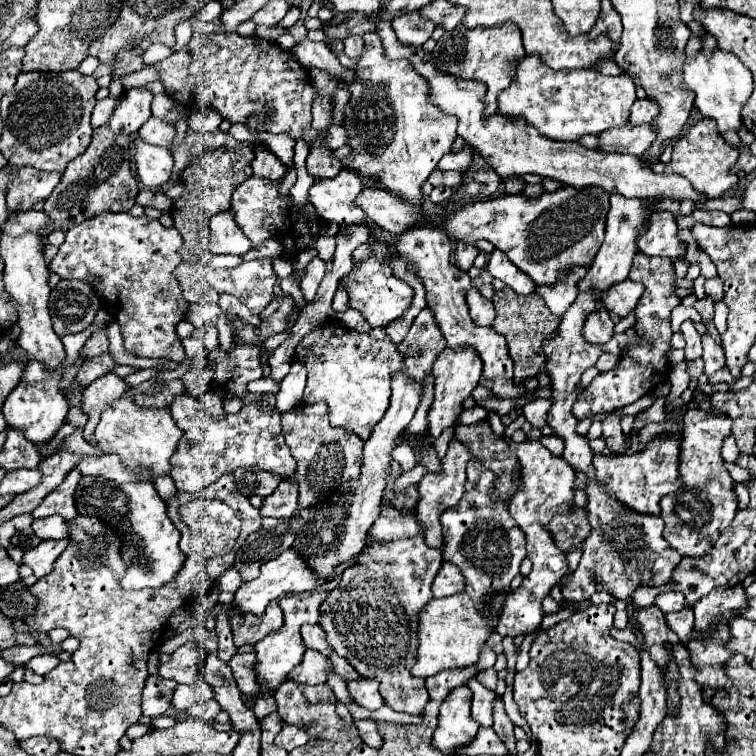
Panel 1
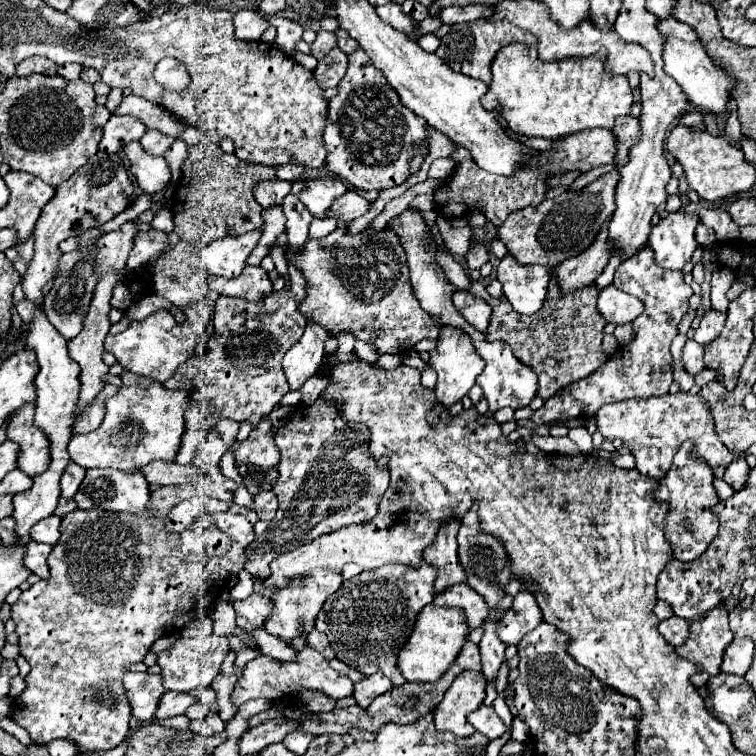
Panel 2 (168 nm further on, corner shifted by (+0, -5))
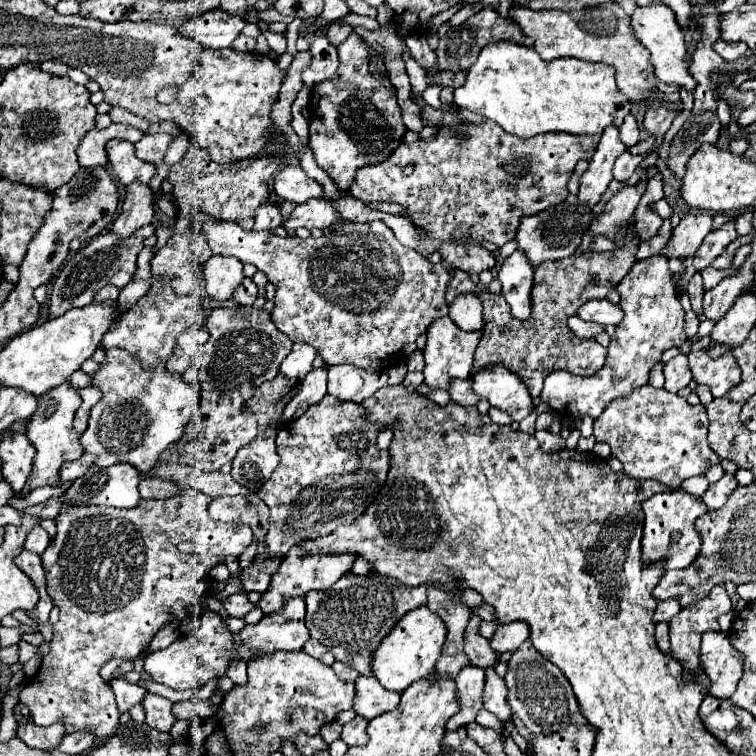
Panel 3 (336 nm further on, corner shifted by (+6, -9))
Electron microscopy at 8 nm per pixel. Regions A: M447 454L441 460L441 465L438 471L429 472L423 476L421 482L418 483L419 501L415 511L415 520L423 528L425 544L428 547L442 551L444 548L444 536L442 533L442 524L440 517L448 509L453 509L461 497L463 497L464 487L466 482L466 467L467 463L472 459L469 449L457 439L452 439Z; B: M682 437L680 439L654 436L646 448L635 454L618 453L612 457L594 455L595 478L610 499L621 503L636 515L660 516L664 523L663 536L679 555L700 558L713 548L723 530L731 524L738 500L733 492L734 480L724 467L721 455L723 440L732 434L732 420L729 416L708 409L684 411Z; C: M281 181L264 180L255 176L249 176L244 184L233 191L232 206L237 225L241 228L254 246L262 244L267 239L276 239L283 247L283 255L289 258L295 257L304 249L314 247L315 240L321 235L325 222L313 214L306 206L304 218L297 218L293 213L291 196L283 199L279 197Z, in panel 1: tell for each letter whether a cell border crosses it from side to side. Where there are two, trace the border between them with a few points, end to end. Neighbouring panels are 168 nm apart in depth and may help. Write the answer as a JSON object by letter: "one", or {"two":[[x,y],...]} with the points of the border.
{"A":"one","B":{"two":[[680,439],[678,478],[681,484],[678,490],[661,499],[660,515]]},"C":"one"}

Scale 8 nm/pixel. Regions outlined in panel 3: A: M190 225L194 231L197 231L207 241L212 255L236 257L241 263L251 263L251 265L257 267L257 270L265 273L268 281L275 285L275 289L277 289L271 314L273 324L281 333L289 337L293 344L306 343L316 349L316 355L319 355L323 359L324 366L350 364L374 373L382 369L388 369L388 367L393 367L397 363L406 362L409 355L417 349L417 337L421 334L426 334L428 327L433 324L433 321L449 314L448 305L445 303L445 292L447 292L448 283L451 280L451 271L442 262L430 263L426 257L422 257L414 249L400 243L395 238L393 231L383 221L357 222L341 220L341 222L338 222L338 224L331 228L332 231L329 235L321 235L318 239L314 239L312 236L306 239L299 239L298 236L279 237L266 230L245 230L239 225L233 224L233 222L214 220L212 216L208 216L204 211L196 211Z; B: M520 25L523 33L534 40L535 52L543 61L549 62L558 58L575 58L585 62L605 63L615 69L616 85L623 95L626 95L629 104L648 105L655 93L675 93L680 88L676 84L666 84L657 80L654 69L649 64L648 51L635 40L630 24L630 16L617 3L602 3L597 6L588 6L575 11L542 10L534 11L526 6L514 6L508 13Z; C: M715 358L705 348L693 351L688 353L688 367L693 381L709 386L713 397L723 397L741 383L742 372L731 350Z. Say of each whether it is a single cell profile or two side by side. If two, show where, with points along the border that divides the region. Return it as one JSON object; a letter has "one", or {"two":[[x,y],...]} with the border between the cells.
{"A":"one","B":"one","C":"one"}

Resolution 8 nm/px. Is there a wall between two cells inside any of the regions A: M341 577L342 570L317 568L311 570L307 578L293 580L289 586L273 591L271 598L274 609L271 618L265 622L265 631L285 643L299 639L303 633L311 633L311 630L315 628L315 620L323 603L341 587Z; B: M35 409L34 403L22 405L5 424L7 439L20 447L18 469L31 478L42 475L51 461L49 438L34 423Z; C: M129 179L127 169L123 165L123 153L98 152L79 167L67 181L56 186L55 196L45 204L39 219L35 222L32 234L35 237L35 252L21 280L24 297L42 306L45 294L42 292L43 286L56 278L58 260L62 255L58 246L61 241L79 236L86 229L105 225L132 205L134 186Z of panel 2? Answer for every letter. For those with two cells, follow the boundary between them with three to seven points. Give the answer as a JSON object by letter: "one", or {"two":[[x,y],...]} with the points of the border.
{"A":"one","B":"one","C":"one"}

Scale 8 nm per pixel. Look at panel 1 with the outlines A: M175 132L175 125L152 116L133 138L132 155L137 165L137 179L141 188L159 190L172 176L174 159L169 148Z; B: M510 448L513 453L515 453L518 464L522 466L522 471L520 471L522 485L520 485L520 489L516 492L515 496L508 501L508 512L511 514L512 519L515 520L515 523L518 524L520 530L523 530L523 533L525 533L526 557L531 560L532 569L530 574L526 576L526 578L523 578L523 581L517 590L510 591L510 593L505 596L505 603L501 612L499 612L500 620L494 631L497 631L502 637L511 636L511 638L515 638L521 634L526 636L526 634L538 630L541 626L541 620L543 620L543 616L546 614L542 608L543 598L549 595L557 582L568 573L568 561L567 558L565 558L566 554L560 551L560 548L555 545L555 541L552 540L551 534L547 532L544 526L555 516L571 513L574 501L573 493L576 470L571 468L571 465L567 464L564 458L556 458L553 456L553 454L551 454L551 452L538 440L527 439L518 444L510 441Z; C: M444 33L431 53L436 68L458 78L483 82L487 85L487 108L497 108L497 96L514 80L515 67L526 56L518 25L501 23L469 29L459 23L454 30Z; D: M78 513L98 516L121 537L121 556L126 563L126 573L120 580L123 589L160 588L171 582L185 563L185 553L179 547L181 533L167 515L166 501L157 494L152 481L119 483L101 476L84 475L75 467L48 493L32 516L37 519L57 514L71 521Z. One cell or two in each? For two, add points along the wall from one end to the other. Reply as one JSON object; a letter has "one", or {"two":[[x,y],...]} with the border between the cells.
{"A":{"two":[[137,136],[146,143],[168,149]]},"B":"one","C":"one","D":{"two":[[84,475],[78,481],[73,492],[75,511],[77,513]]}}

